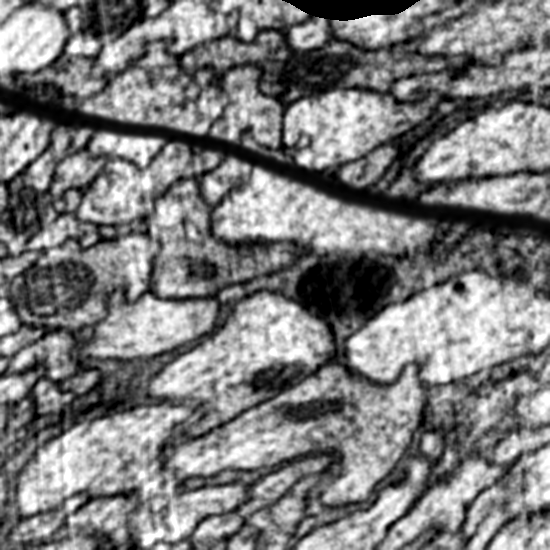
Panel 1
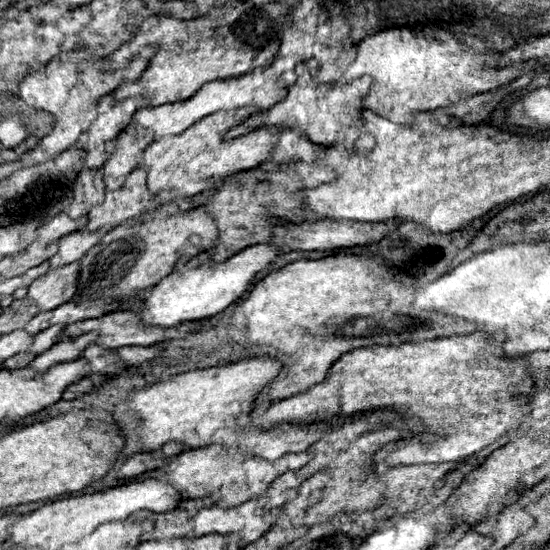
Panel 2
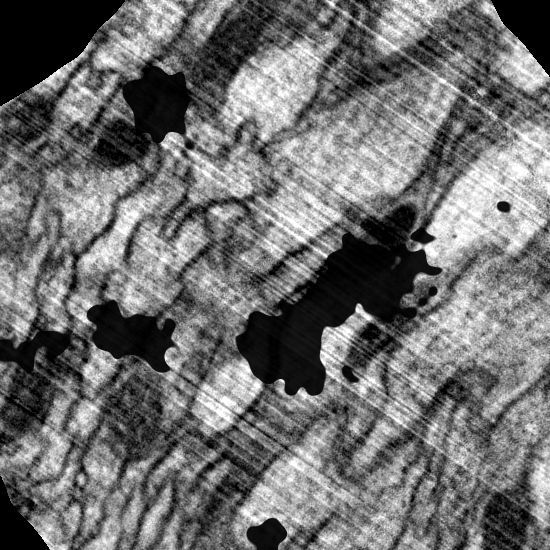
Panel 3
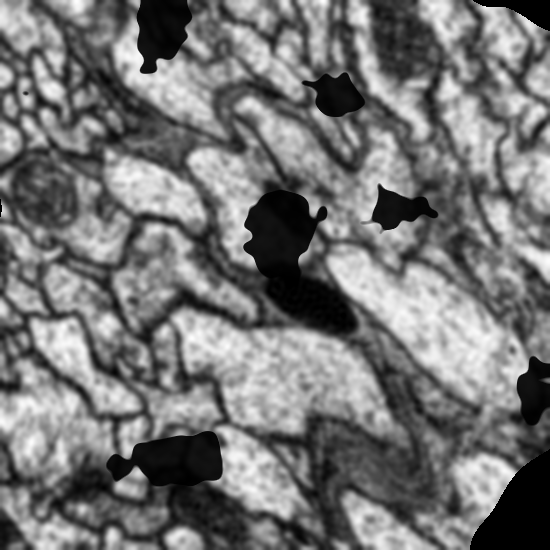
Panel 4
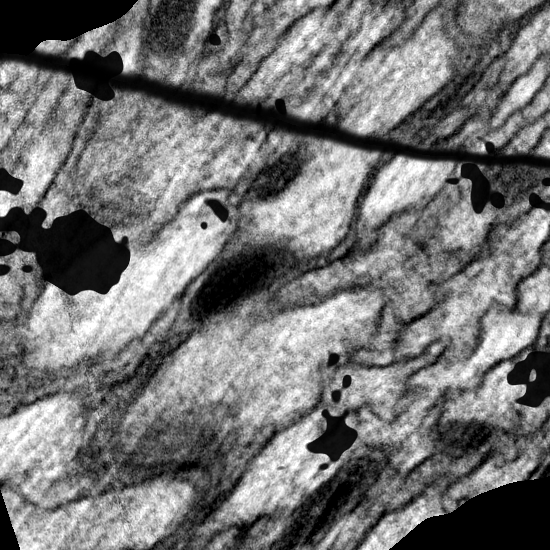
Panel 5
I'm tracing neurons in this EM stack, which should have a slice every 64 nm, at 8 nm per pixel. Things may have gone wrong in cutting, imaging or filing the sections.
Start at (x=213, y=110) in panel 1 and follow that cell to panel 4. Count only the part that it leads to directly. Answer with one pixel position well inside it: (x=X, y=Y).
(x=45, y=430)

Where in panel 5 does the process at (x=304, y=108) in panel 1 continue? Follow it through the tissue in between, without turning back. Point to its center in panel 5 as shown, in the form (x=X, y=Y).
(x=292, y=467)

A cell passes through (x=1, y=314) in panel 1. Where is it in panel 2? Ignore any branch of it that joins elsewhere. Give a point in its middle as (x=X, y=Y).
(x=57, y=286)

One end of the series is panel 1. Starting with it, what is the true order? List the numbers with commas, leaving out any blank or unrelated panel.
1, 4, 5, 3, 2

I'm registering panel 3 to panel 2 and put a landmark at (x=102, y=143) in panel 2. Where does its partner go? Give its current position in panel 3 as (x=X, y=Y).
(x=62, y=305)

